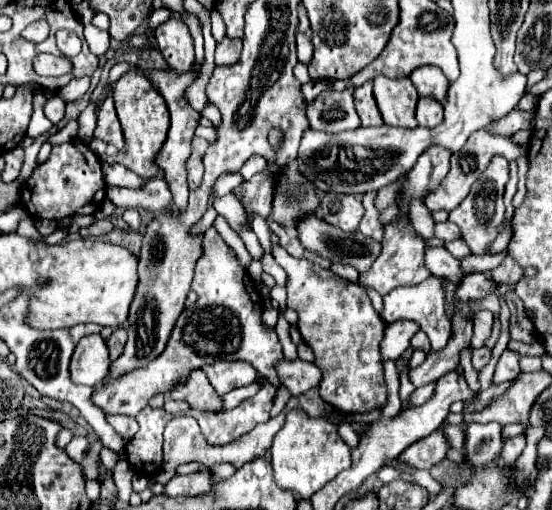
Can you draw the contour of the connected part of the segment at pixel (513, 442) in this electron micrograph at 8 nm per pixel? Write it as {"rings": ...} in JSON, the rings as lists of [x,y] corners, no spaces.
{"rings":[[[518,435],[518,437],[508,439],[508,441],[504,443],[502,453],[500,453],[500,457],[502,457],[504,465],[514,465],[514,463],[516,463],[516,459],[520,457],[520,453],[524,451],[524,447],[526,447],[526,437]]]}

